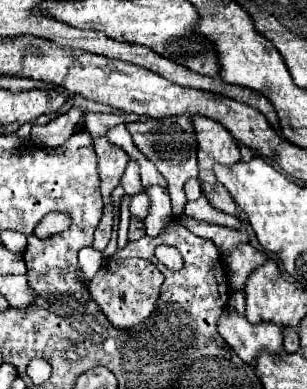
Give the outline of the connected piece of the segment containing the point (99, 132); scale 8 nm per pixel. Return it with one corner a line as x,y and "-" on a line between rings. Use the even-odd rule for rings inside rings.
87,112
87,114
83,116
83,120
85,120
85,128
91,132
93,138
105,136
105,132
107,132
107,114

